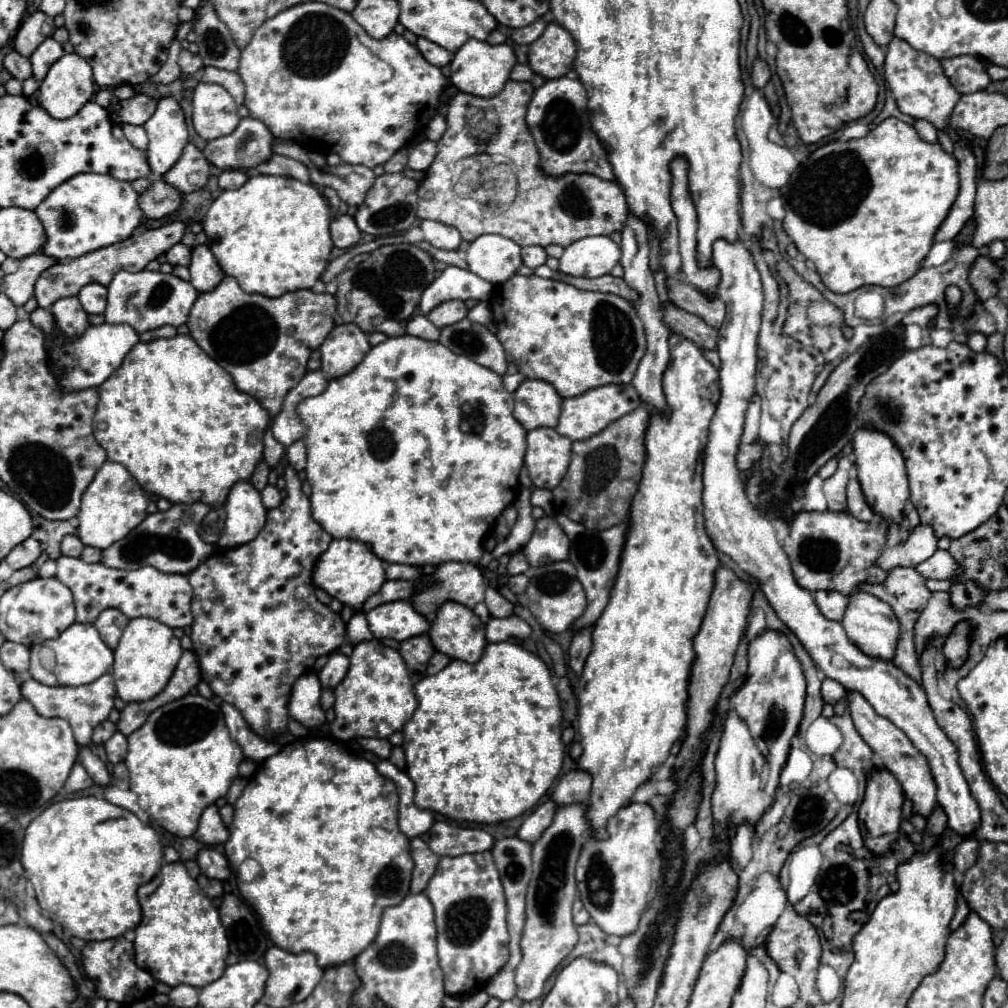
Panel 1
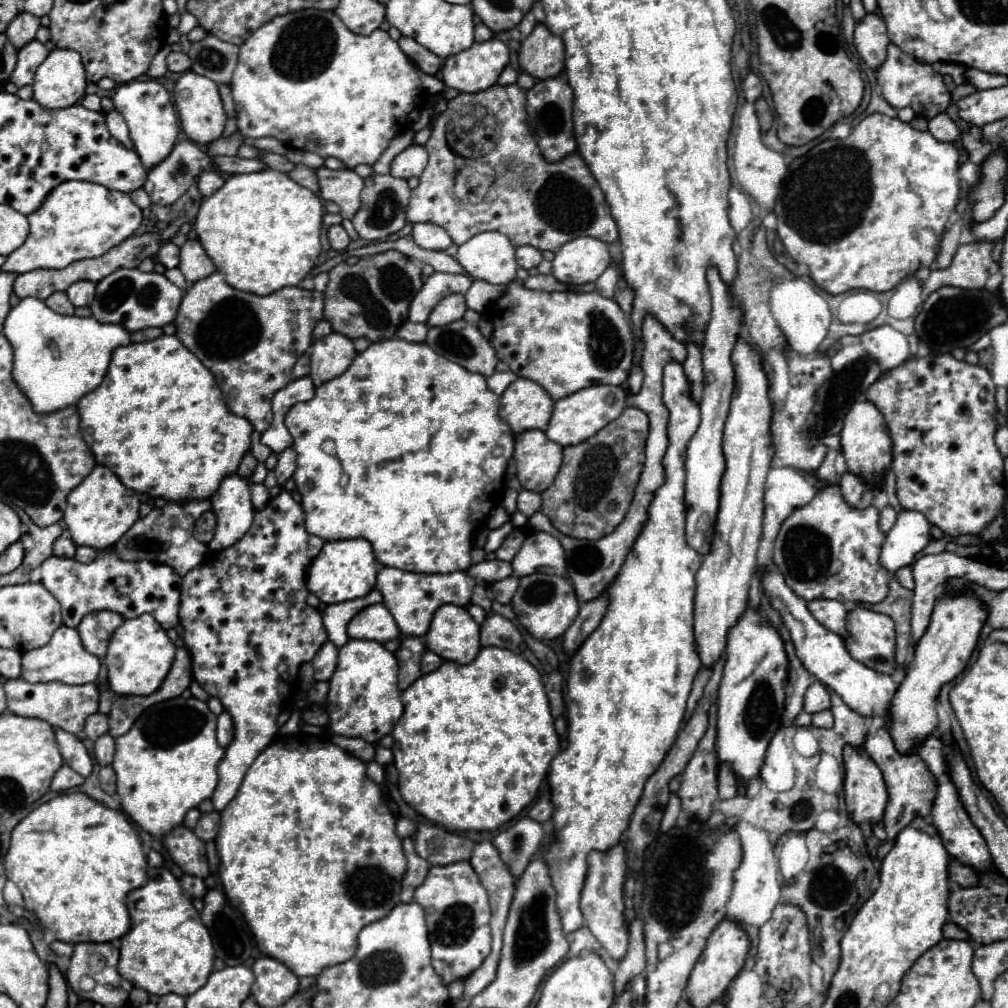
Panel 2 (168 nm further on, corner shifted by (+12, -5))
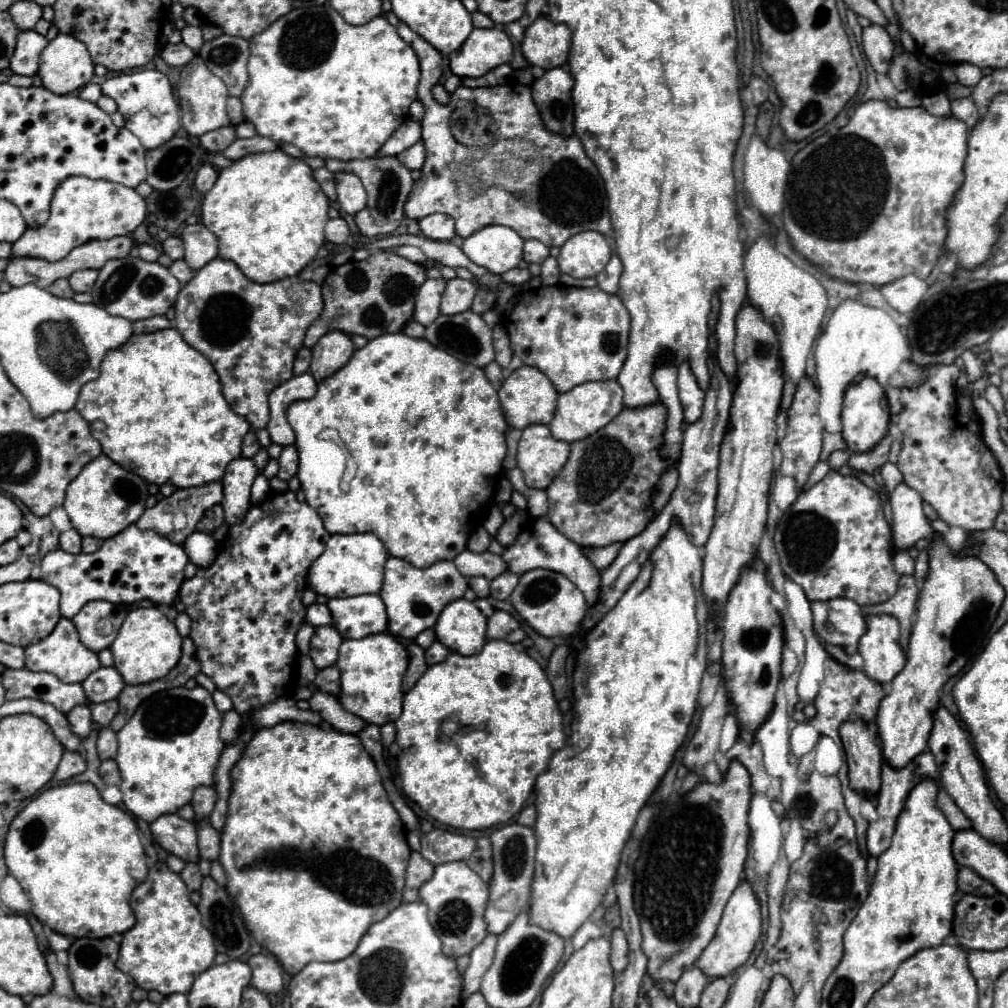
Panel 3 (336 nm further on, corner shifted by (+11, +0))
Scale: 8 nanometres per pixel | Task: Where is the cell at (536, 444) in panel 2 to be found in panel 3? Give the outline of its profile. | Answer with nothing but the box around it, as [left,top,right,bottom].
[517,425,569,489]

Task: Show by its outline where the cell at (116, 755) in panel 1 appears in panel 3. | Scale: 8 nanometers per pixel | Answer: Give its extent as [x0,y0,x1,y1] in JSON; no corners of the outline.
[97,727,117,759]

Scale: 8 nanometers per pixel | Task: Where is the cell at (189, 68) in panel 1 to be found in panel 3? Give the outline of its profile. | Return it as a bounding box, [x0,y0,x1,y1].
[161,43,195,67]

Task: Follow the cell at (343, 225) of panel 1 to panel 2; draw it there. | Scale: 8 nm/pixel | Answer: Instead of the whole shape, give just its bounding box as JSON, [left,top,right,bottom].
[328,226,350,250]

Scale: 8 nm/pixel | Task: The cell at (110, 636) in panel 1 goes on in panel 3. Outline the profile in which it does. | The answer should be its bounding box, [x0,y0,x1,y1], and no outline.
[73,601,127,651]

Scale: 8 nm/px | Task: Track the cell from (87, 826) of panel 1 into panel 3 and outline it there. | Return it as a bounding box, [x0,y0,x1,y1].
[5,783,147,937]

